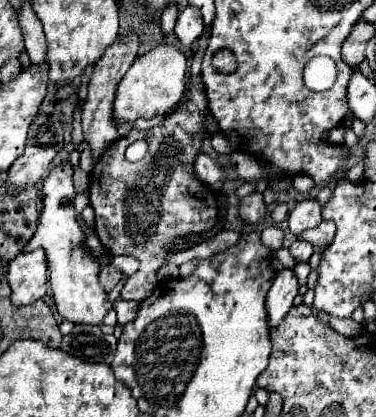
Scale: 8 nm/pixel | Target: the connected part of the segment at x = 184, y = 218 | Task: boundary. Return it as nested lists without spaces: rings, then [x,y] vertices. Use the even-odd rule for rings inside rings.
[[[191,79],[191,89],[187,95],[187,101],[179,107],[179,111],[175,111],[173,115],[169,115],[165,119],[163,125],[153,127],[151,131],[135,131],[131,129],[131,133],[127,137],[117,139],[103,155],[101,159],[95,163],[93,171],[91,171],[91,181],[89,181],[89,199],[91,199],[91,207],[95,209],[95,233],[101,239],[101,243],[105,245],[105,249],[111,255],[133,255],[135,259],[141,261],[139,271],[129,277],[121,289],[121,299],[125,301],[143,301],[147,297],[151,297],[151,293],[157,287],[157,271],[161,265],[169,263],[171,257],[171,247],[173,241],[185,239],[189,235],[203,235],[207,229],[213,229],[217,223],[217,203],[213,193],[207,193],[209,187],[205,183],[201,183],[191,169],[191,163],[195,159],[195,155],[201,149],[201,139],[203,139],[203,111],[207,111],[207,99],[205,99],[205,89],[201,79]],[[137,139],[145,139],[149,143],[149,151],[147,155],[137,161],[137,163],[129,163],[125,159],[125,149],[129,143],[137,141]]]

